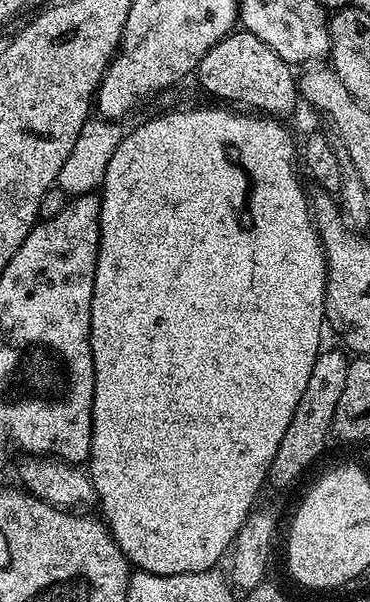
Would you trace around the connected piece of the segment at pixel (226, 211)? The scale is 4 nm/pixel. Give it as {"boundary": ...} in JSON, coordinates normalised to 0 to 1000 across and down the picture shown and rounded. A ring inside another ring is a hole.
{"boundary":[[[581,174],[581,176],[592,176],[592,178],[516,178],[516,179],[511,179],[511,181],[508,181],[508,184],[451,184],[451,186],[446,186],[446,188],[443,188],[443,191],[430,191],[430,193],[424,193],[424,194],[422,194],[422,198],[397,198],[397,199],[392,199],[392,201],[389,201],[389,204],[386,204],[386,206],[381,206],[381,208],[378,208],[378,211],[365,211],[365,213],[359,213],[359,214],[357,214],[357,218],[351,218],[351,216],[346,216],[346,218],[343,218],[343,219],[341,219],[341,223],[335,223],[335,228],[332,228],[332,233],[330,233],[330,234],[327,234],[327,241],[316,241],[316,254],[305,254],[305,267],[295,267],[295,281],[284,281],[284,294],[281,294],[281,296],[278,296],[278,307],[276,307],[276,312],[273,312],[273,332],[270,332],[270,337],[273,337],[273,341],[276,341],[276,360],[273,360],[273,362],[270,362],[270,364],[268,364],[268,432],[265,432],[265,434],[262,434],[262,447],[259,447],[259,449],[257,449],[257,472],[254,472],[254,473],[251,473],[251,500],[249,500],[249,502],[246,502],[246,585],[249,585],[249,586],[251,586],[251,613],[254,613],[254,615],[257,615],[257,638],[254,638],[254,640],[251,640],[251,706],[249,706],[249,708],[246,708],[246,752],[243,752],[243,757],[241,757],[241,771],[243,771],[243,769],[246,769],[246,779],[243,779],[243,777],[241,777],[241,791],[243,791],[243,794],[246,794],[246,802],[249,802],[249,806],[251,806],[251,807],[254,807],[254,809],[257,809],[257,826],[259,826],[259,831],[262,831],[262,836],[265,836],[265,841],[270,841],[270,839],[273,839],[273,841],[278,841],[278,850],[273,850],[273,855],[276,855],[276,860],[278,860],[278,862],[281,862],[281,864],[284,864],[284,867],[286,867],[286,870],[289,870],[289,880],[292,880],[292,882],[297,882],[297,884],[300,884],[300,890],[305,890],[305,894],[311,894],[311,904],[316,904],[316,907],[319,907],[319,909],[322,909],[322,910],[327,910],[327,912],[330,912],[330,915],[332,915],[332,924],[338,924],[338,927],[343,927],[343,934],[346,934],[346,937],[354,937],[354,939],[362,939],[362,940],[365,940],[365,942],[368,942],[368,944],[373,944],[373,947],[381,947],[381,949],[400,949],[400,950],[403,950],[403,952],[414,952],[414,953],[416,953],[416,955],[497,955],[497,953],[500,953],[500,952],[543,952],[543,950],[546,950],[546,949],[565,949],[565,947],[573,947],[573,944],[578,944],[578,942],[581,942],[581,940],[584,940],[584,937],[581,937],[581,934],[586,934],[586,932],[589,932],[589,929],[592,929],[592,927],[597,927],[597,925],[600,925],[600,922],[603,922],[603,927],[605,927],[605,924],[611,924],[611,922],[614,922],[614,920],[616,920],[616,917],[622,917],[622,914],[624,914],[624,905],[627,905],[627,902],[632,902],[632,899],[635,899],[635,894],[638,894],[638,892],[641,892],[641,885],[643,885],[643,884],[646,884],[646,880],[649,880],[649,879],[651,879],[651,872],[654,872],[654,870],[657,870],[657,869],[659,869],[659,865],[665,865],[665,862],[668,862],[668,859],[670,859],[670,855],[676,855],[676,854],[678,854],[678,850],[681,850],[681,847],[684,847],[684,844],[686,844],[686,842],[689,842],[689,841],[692,841],[692,836],[689,836],[689,827],[695,827],[695,826],[697,826],[697,822],[700,822],[700,814],[705,814],[705,812],[708,812],[708,809],[711,809],[711,802],[714,802],[714,806],[716,806],[716,804],[719,804],[719,802],[722,802],[722,801],[724,801],[724,789],[727,789],[727,786],[730,786],[730,779],[732,779],[732,774],[735,774],[735,772],[738,772],[738,762],[741,762],[741,759],[743,759],[743,757],[749,757],[749,752],[751,752],[751,741],[754,741],[754,739],[759,739],[759,733],[762,733],[762,728],[765,728],[765,726],[770,726],[770,719],[773,719],[773,713],[776,713],[776,711],[781,711],[781,703],[784,703],[784,701],[786,701],[786,699],[792,699],[792,696],[795,696],[795,686],[800,686],[800,684],[803,684],[803,679],[805,679],[805,666],[808,666],[808,664],[814,664],[814,656],[816,656],[816,654],[819,654],[819,651],[822,651],[822,650],[824,650],[824,648],[827,648],[827,641],[830,641],[830,640],[835,640],[835,623],[838,623],[838,621],[841,621],[841,618],[843,618],[843,616],[846,616],[846,606],[849,606],[849,601],[851,601],[851,600],[857,600],[857,596],[859,596],[859,593],[862,593],[862,590],[865,590],[865,585],[868,585],[868,573],[862,573],[862,568],[868,568],[868,566],[870,566],[870,563],[873,563],[873,543],[876,543],[876,550],[878,550],[878,525],[876,525],[876,520],[873,520],[873,508],[876,508],[876,507],[878,507],[878,487],[881,487],[881,485],[884,485],[884,429],[881,429],[881,427],[876,427],[876,425],[873,425],[873,407],[870,407],[870,404],[865,404],[865,400],[862,400],[862,385],[859,385],[859,384],[854,384],[854,380],[851,380],[851,365],[849,365],[849,362],[846,362],[846,350],[843,350],[843,346],[841,346],[841,344],[838,344],[838,342],[835,342],[835,324],[832,324],[832,331],[830,331],[830,324],[827,324],[827,321],[824,321],[824,319],[819,319],[819,311],[816,311],[816,307],[814,307],[814,306],[808,306],[808,291],[805,291],[805,287],[803,287],[803,286],[797,286],[797,257],[800,257],[800,264],[803,264],[803,248],[800,248],[800,254],[797,254],[797,231],[795,231],[795,228],[792,228],[792,226],[786,226],[786,224],[784,224],[784,221],[781,221],[781,219],[776,219],[776,218],[773,218],[773,214],[770,214],[770,213],[765,213],[765,211],[762,211],[762,208],[759,208],[759,206],[754,206],[754,204],[762,204],[762,203],[757,203],[757,199],[754,199],[754,198],[751,198],[751,196],[743,196],[743,194],[714,194],[714,193],[711,193],[711,191],[708,191],[708,189],[700,189],[700,188],[649,188],[649,186],[646,186],[646,184],[643,184],[643,183],[635,183],[635,184],[638,184],[638,186],[635,186],[635,184],[611,184],[611,181],[608,181],[608,179],[603,179],[603,178],[611,178],[611,176],[603,176],[603,174]]]}

